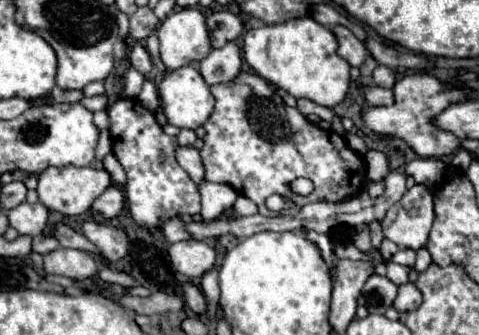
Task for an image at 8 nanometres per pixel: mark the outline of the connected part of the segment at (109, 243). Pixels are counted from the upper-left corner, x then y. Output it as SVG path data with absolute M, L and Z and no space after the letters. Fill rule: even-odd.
M88 220L82 224L82 234L90 242L94 242L110 262L116 262L128 254L128 238L124 230L116 226L110 226L110 224L106 226L106 224Z

